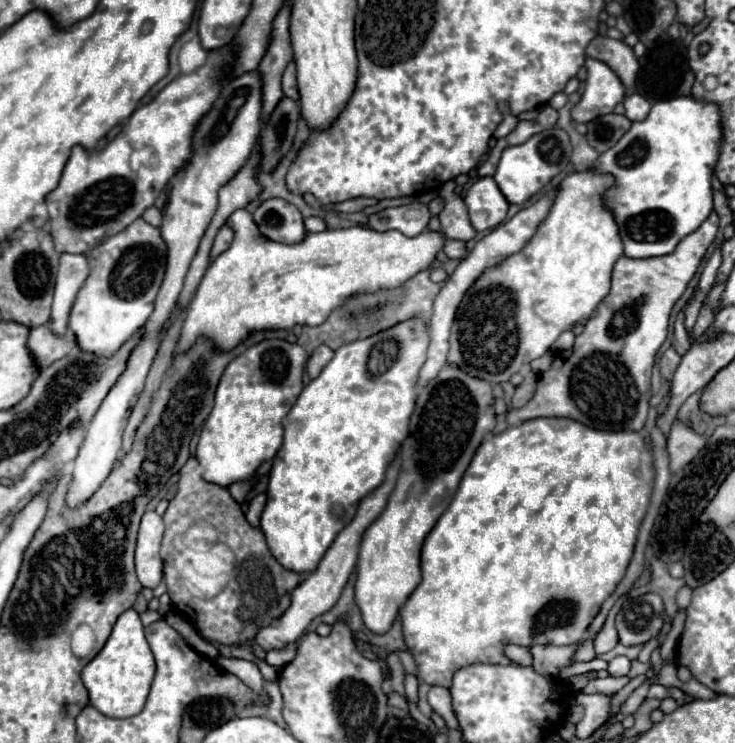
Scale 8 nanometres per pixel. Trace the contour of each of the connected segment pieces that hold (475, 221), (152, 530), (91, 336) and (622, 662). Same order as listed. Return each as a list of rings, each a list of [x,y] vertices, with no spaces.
[[[481,177],[475,181],[467,195],[465,205],[469,209],[469,219],[475,231],[487,231],[505,221],[509,203],[499,191],[493,177]]]
[[[145,511],[139,525],[135,567],[141,585],[149,589],[155,589],[163,577],[163,561],[159,557],[163,531],[165,531],[163,519],[155,511]]]
[[[135,219],[131,227],[119,235],[111,235],[111,239],[103,239],[103,243],[87,251],[85,257],[91,263],[91,275],[75,297],[67,327],[73,331],[81,351],[111,355],[139,331],[153,313],[153,301],[165,275],[167,245],[157,227]]]
[[[623,655],[615,657],[613,661],[609,661],[609,667],[607,667],[609,675],[613,675],[613,677],[627,675],[627,673],[629,673],[629,669],[631,669],[631,659],[627,659],[627,657],[623,657]]]

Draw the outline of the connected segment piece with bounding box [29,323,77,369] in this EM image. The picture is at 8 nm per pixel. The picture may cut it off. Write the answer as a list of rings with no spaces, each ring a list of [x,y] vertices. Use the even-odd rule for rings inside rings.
[[[45,323],[43,327],[31,329],[31,335],[29,335],[29,349],[35,355],[41,369],[51,365],[55,359],[61,359],[63,355],[67,355],[75,345],[77,343],[73,335],[71,337],[63,335],[63,339],[59,339],[59,335],[51,335],[49,323]]]

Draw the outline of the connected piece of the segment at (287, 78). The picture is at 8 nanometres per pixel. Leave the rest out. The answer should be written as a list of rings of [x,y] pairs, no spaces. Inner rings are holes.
[[[291,61],[287,67],[285,67],[285,73],[283,73],[283,93],[291,99],[299,99],[299,91],[297,91],[297,81],[295,81],[295,63]]]

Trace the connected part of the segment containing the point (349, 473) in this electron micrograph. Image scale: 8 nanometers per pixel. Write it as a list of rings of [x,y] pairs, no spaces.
[[[421,319],[403,321],[377,335],[343,345],[321,375],[309,381],[291,411],[283,417],[285,441],[273,459],[267,505],[259,527],[275,559],[289,571],[299,575],[315,571],[337,533],[353,519],[359,501],[383,483],[397,443],[407,437],[409,417],[417,399],[417,375],[425,363],[427,345],[427,325]]]

